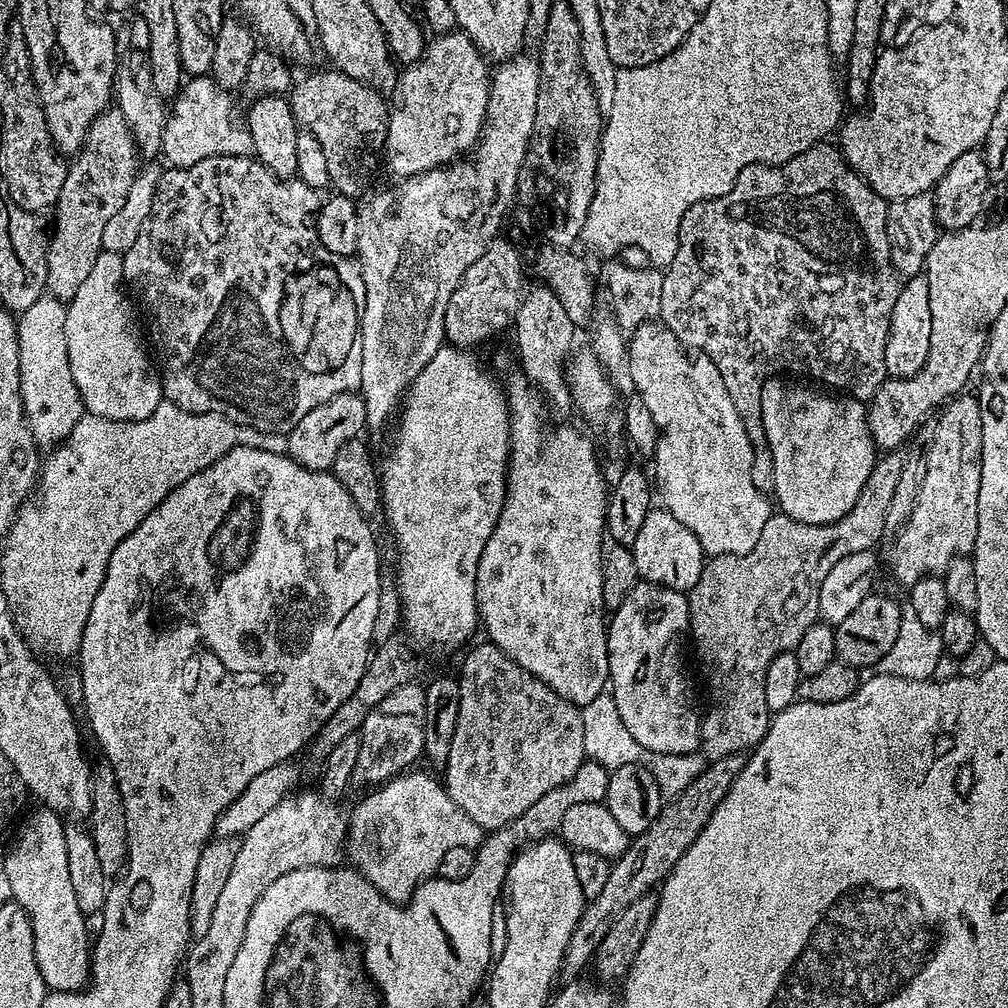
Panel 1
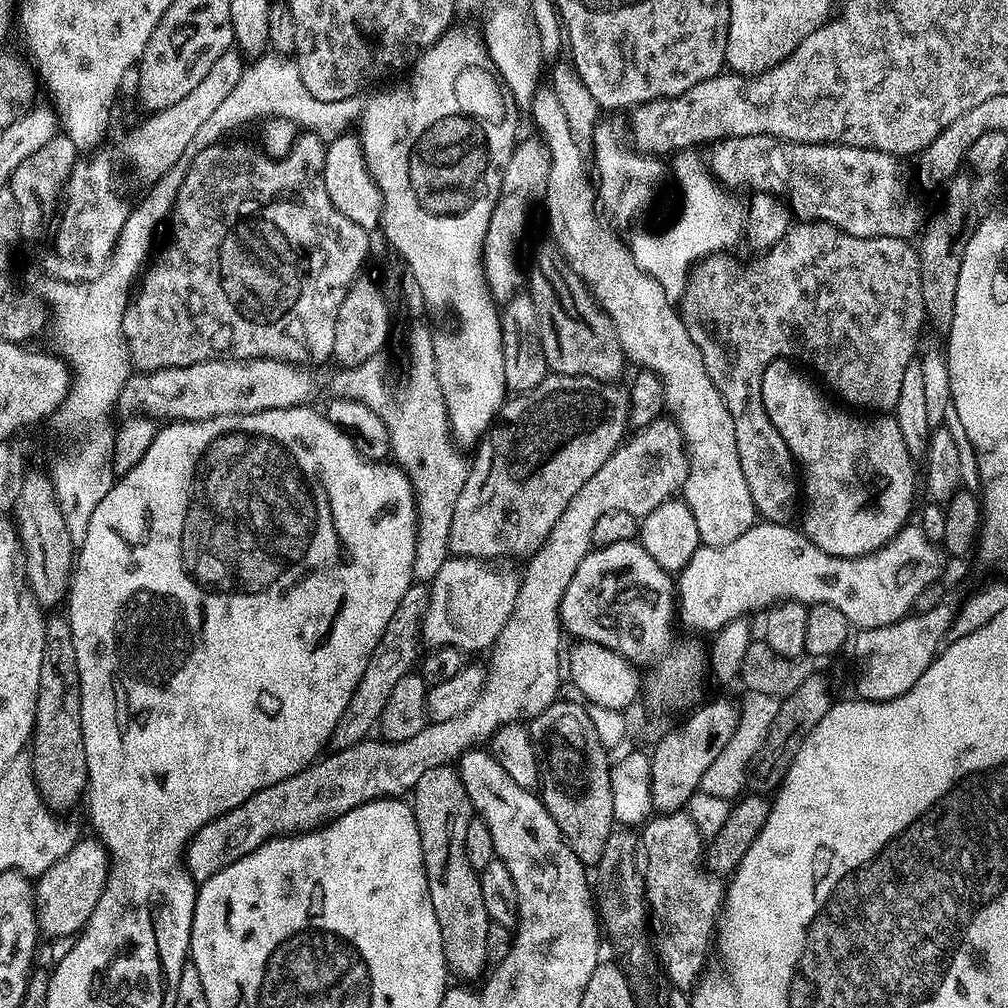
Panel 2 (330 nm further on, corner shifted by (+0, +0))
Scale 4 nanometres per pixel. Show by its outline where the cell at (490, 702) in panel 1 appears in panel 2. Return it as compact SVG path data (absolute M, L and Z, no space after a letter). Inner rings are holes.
M447 764L426 770L426 774L418 778L410 793L410 803L416 815L430 902L434 902L434 914L442 930L442 950L448 971L461 981L472 982L475 976L483 977L489 967L487 931L492 924L488 919L488 898L481 873L470 866L470 858L466 858L466 826L470 826L474 818L472 803L459 771Z

